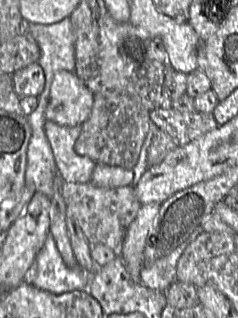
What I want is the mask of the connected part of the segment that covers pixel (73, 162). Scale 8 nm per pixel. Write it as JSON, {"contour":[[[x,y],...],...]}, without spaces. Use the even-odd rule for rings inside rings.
{"contour":[[[46,120],[44,131],[53,152],[57,173],[62,181],[90,182],[96,163],[87,156],[77,154],[74,149],[81,126],[61,126]]]}

